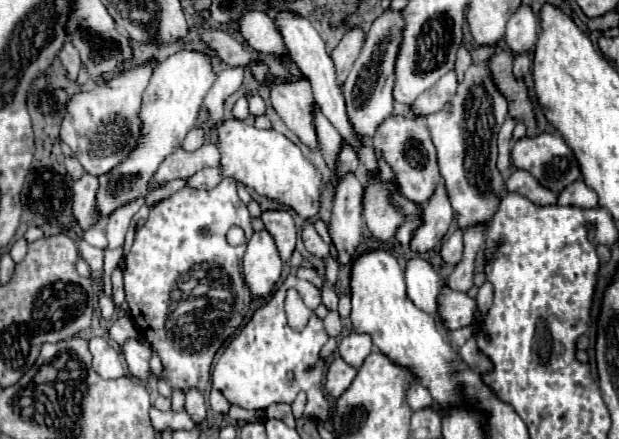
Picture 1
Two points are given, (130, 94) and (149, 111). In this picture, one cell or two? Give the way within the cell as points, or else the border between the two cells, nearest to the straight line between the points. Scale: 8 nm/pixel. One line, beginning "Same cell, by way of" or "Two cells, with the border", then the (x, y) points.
Two cells, with the border (124, 160), (130, 153), (130, 150), (137, 146), (137, 139), (141, 134), (141, 122), (138, 118), (138, 112), (142, 94), (149, 84), (155, 67)

